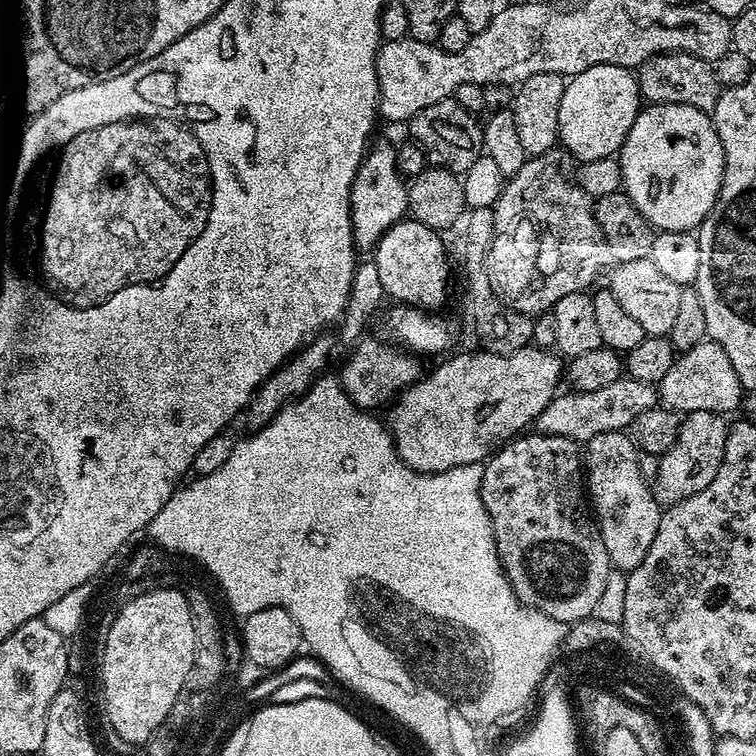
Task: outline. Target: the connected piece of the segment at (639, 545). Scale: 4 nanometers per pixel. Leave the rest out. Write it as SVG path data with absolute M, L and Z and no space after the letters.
M627 431L603 432L587 441L582 452L582 468L586 473L586 492L590 497L591 507L594 509L595 519L598 521L600 537L608 551L608 557L613 569L625 574L632 572L646 558L646 550L650 550L650 542L654 542L654 534L658 534L661 505L656 503L652 495L649 481L642 478L638 470L638 456L636 443Z

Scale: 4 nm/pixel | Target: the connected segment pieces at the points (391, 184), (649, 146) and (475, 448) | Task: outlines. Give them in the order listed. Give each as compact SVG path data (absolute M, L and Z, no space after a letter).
M373 143L360 164L352 187L352 236L357 249L375 249L386 232L408 215L408 184L396 161L396 148Z
M681 104L641 107L618 153L622 190L653 229L699 229L720 196L724 147L709 113Z
M536 347L514 354L475 350L449 355L429 376L401 392L387 409L386 423L402 462L416 472L454 470L454 466L487 461L497 448L521 435L546 410L562 384L561 357Z

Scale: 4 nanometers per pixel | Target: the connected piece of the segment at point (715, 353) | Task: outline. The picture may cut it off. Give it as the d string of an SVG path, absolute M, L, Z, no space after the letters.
M705 339L698 346L679 353L666 373L666 378L658 386L658 400L661 405L681 414L706 410L729 414L741 407L745 399L746 389L740 383L734 366L730 366L730 358L726 358L726 350L712 340Z

